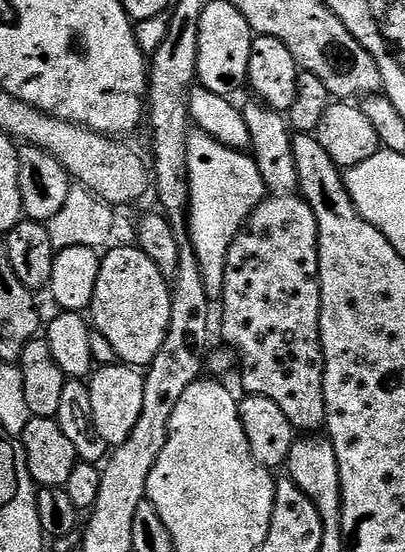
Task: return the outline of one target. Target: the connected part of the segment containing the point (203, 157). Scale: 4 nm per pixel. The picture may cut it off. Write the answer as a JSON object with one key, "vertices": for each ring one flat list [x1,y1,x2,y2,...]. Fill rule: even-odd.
{"vertices":[[201,131,191,132,186,141,186,154,188,155,187,178,190,182,190,212,188,214,188,241,194,246,194,254,202,268,206,290,211,298,221,298,224,287,224,271,230,245,234,236,246,223,246,218,253,213,254,208,265,201,268,190,264,179,258,170,258,162,249,152,229,149,212,139,207,133]]}

